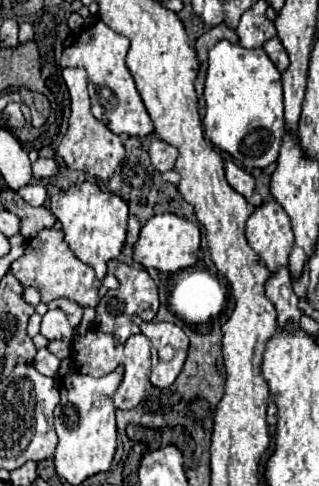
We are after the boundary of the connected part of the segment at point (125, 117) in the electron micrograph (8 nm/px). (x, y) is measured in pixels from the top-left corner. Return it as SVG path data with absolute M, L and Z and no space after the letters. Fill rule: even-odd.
M94 19L92 25L80 29L78 37L62 53L62 67L82 67L88 71L88 95L92 101L92 113L98 121L110 127L120 137L146 137L154 131L152 119L140 99L140 93L134 85L134 79L126 67L126 53L130 41L114 33L102 19Z

